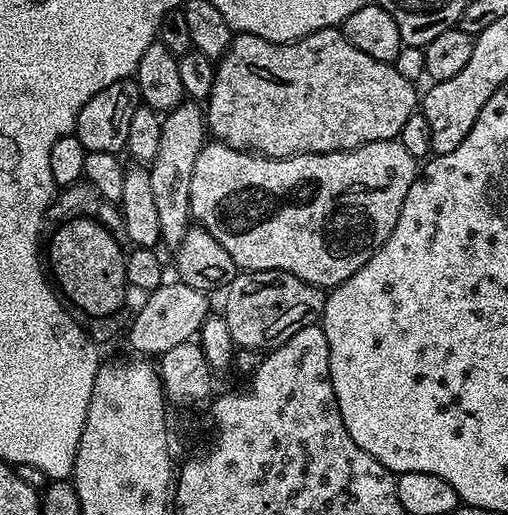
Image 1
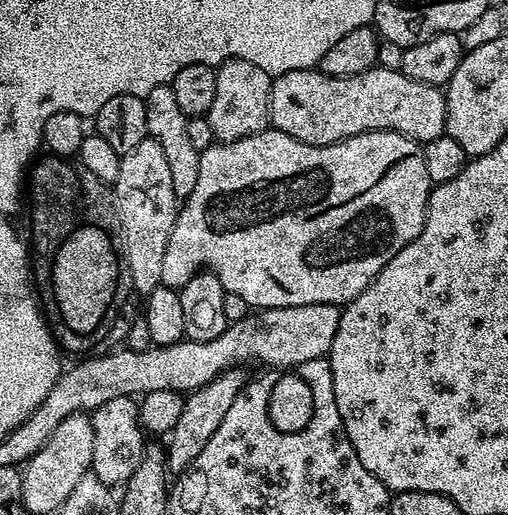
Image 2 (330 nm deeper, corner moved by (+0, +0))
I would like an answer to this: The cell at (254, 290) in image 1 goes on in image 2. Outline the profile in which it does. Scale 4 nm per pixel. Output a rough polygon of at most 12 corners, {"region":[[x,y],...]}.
{"region":[[228,368],[184,396],[167,437],[169,473],[184,473],[246,383]]}

